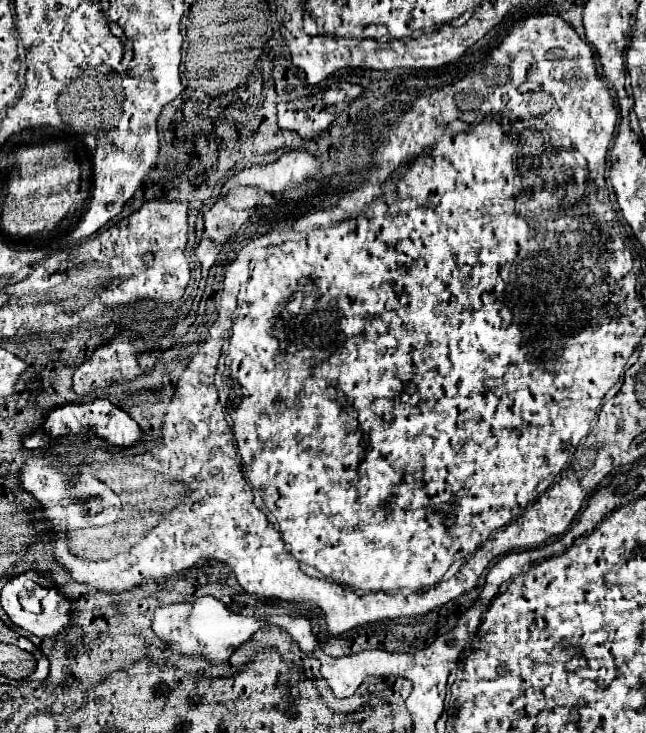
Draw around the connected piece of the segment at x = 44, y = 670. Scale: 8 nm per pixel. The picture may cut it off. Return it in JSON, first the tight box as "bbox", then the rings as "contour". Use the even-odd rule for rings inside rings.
{"bbox":[34,647,48,681],"contour":[[[36,647],[36,655],[34,655],[34,659],[36,659],[36,671],[34,671],[34,679],[36,681],[44,681],[46,677],[48,677],[48,659],[44,657],[44,653]]]}

